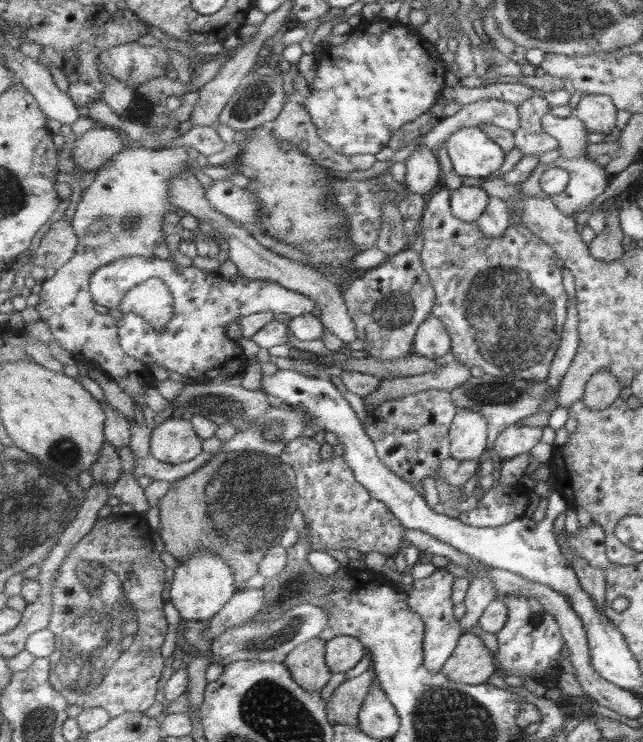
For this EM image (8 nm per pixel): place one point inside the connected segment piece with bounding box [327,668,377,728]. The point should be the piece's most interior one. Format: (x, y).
(345, 706)

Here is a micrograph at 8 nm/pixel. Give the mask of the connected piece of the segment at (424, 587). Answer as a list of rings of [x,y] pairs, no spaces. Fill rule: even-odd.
[[[438,568],[429,577],[418,579],[414,582],[413,589],[409,592],[409,602],[413,611],[422,616],[427,624],[427,636],[425,639],[426,666],[435,673],[442,673],[446,663],[460,644],[466,634],[462,624],[454,614],[454,580],[456,576],[447,569]]]

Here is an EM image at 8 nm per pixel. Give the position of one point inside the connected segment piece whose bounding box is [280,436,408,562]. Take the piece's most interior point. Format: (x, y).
(342, 514)

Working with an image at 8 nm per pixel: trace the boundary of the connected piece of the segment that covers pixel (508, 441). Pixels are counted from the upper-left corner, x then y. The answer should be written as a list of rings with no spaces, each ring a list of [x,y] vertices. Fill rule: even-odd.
[[[512,425],[500,434],[494,450],[506,459],[532,452],[544,436],[544,427]]]

